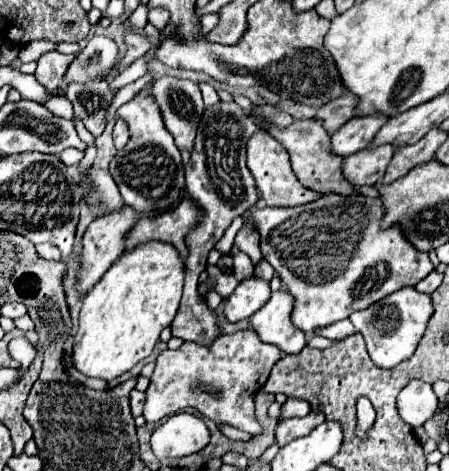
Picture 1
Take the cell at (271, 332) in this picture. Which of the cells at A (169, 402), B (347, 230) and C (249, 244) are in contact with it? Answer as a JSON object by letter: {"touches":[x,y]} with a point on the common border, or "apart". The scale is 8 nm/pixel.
{"A":{"touches":[267,342]},"B":{"touches":[293,309]},"C":"apart"}

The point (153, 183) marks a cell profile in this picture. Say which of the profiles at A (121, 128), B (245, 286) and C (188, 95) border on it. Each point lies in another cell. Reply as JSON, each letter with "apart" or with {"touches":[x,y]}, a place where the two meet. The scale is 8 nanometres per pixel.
{"A":{"touches":[128,132]},"B":"apart","C":{"touches":[163,117]}}

